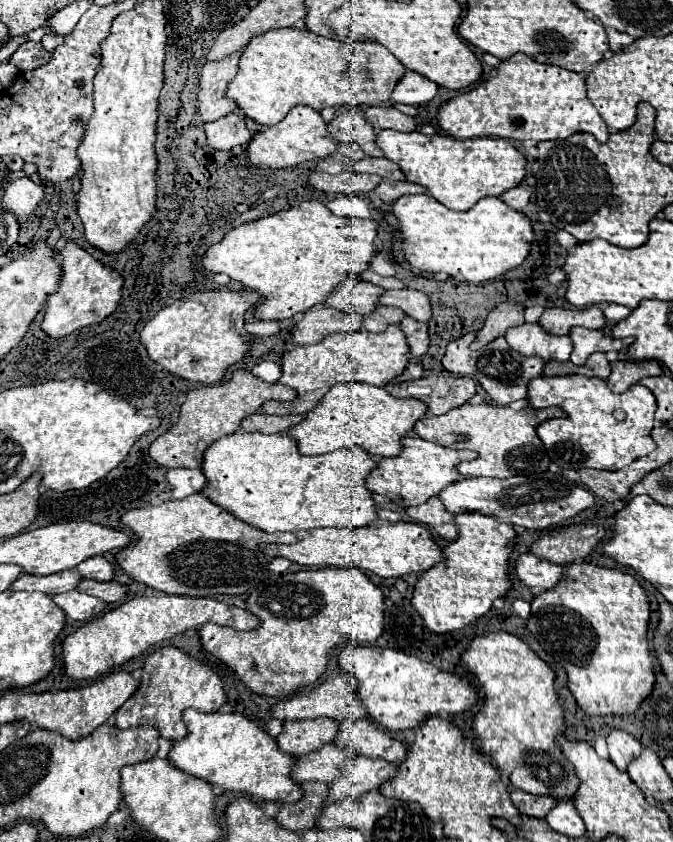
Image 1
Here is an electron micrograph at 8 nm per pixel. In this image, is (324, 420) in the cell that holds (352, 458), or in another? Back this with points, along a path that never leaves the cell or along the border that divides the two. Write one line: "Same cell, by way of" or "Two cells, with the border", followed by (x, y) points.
Two cells, with the border (287, 433), (288, 437), (297, 441), (299, 452), (305, 456), (323, 455), (338, 449), (356, 446), (377, 459)

